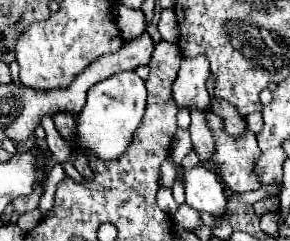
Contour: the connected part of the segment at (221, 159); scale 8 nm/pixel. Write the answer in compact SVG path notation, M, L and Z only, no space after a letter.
M208 111L208 125L216 139L216 151L212 155L212 165L220 171L220 179L236 193L246 189L260 189L254 163L258 161L260 147L256 135L246 131L242 137L230 137L224 133L222 119Z

